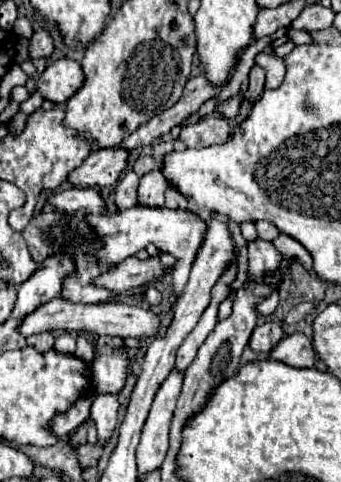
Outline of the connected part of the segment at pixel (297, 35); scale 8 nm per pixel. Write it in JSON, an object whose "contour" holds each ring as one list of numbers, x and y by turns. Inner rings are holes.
{"contour":[[292,26,286,28,286,36,288,36,290,42,294,42,294,44,308,44,308,42,312,42,310,34,306,34,304,30,294,30]]}

